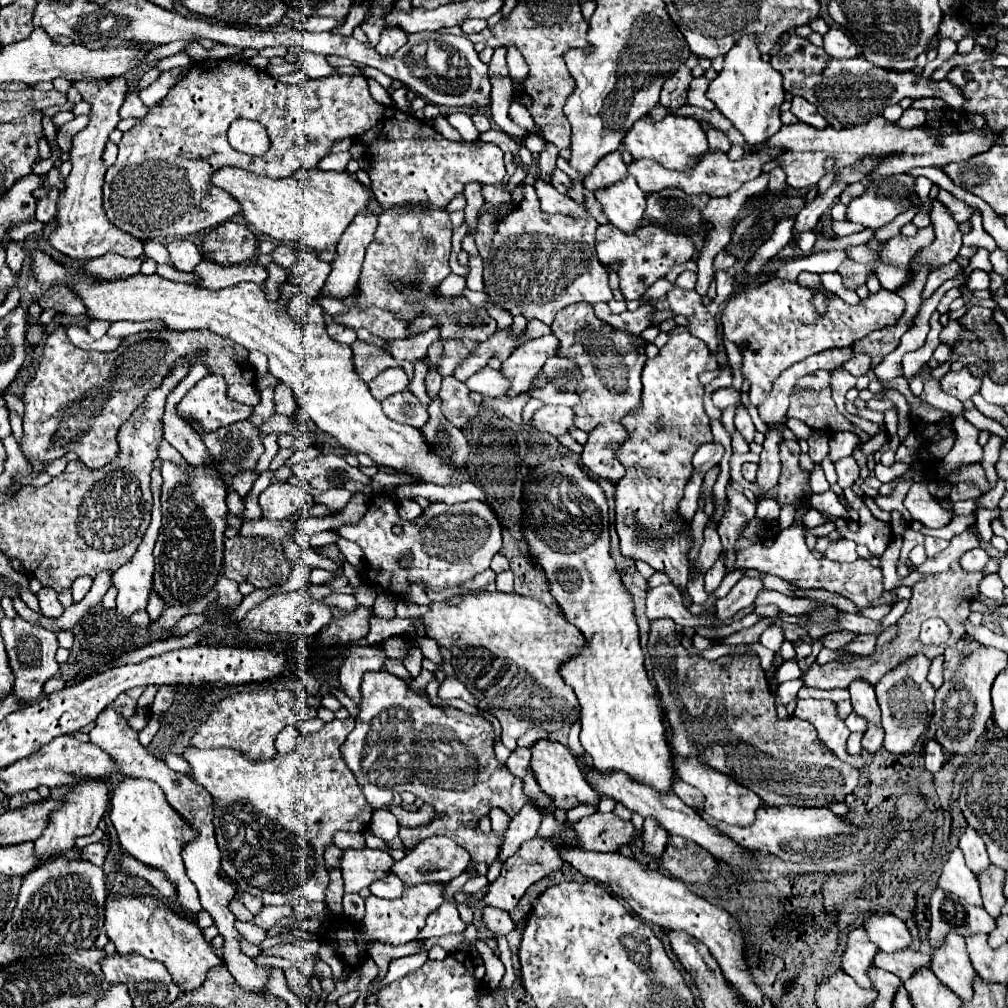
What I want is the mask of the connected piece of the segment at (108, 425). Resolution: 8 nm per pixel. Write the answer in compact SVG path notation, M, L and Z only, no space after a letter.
M64 326L54 328L44 346L44 358L36 370L36 376L24 388L24 438L22 438L22 454L30 460L36 472L42 470L42 464L54 458L62 458L66 452L76 452L80 462L88 468L100 468L118 458L118 432L120 426L134 414L146 394L162 384L162 380L174 370L178 360L196 356L196 364L206 364L212 374L220 374L228 382L228 396L236 402L256 406L260 402L260 392L256 390L256 370L248 362L248 350L238 346L228 338L220 338L210 330L142 330L138 334L130 334L114 352L96 352L96 350L80 350L72 346L66 338Z

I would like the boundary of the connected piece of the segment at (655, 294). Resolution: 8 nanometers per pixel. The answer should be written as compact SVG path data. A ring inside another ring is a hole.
M660 278L657 280L648 290L645 292L647 298L659 299L671 289L671 283L666 278Z

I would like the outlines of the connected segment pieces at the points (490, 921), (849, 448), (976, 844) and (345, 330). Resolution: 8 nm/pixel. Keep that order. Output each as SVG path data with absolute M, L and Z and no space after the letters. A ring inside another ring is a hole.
M486 906L484 908L484 922L486 922L486 928L490 928L494 934L508 934L510 930L514 930L514 922L512 922L510 912L500 910L500 908Z
M836 432L836 434L832 434L832 440L830 440L830 458L832 458L832 462L852 454L858 444L860 444L860 440L852 432L840 432L840 434Z
M970 826L966 828L966 832L960 836L960 850L964 852L964 858L966 858L966 864L968 868L978 876L982 872L988 870L990 866L990 858L988 858L988 852L986 852L986 844L984 840L976 834L976 830L972 830Z
M324 314L324 318L328 318L328 334L330 334L334 340L338 340L338 342L342 342L342 344L354 344L354 342L356 342L356 332L354 332L352 328L338 324L338 322L336 322L332 316L328 316L328 314Z

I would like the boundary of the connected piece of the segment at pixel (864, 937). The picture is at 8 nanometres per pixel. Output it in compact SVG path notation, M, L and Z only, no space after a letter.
M856 928L848 936L848 946L842 956L842 968L846 974L850 974L856 980L858 986L874 990L868 970L872 968L876 954L878 946L868 938L868 932L864 928Z

